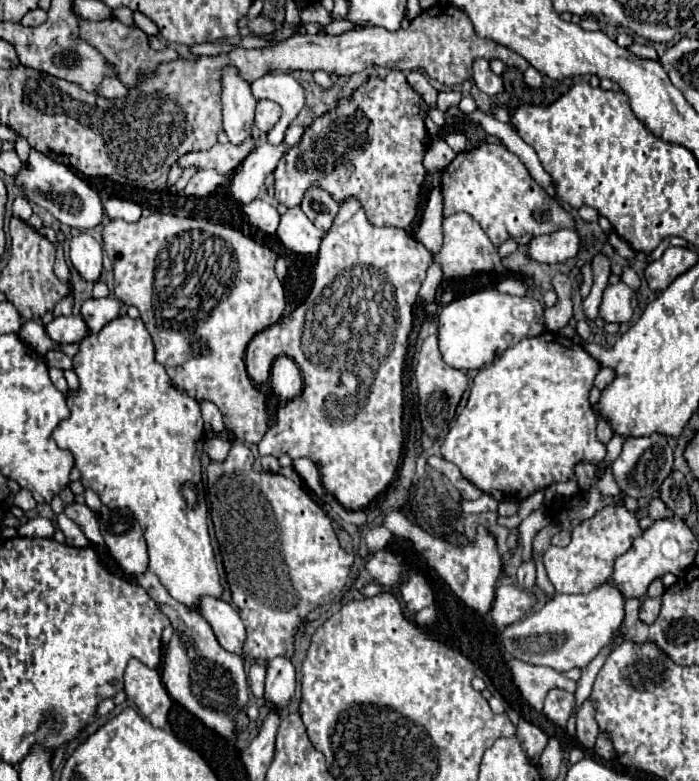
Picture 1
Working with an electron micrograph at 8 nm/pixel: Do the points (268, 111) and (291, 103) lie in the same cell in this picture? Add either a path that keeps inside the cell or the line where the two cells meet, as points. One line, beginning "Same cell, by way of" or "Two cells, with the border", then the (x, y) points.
Two cells, with the border (257, 101), (265, 99), (273, 100), (282, 107), (282, 117), (279, 124)

